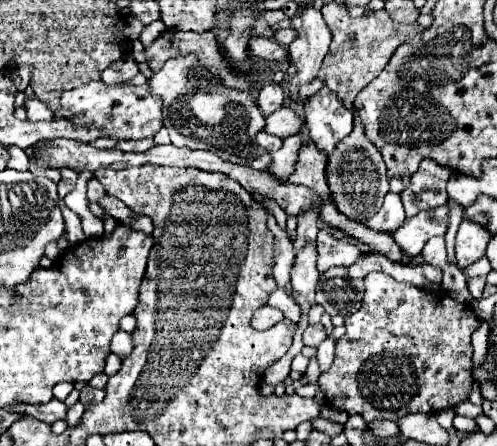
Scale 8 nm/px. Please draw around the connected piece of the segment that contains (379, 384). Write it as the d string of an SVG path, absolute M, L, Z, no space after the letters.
M385 272L365 276L365 296L361 308L345 318L347 334L335 342L335 360L327 372L319 376L319 386L327 394L327 404L347 414L359 414L365 422L401 420L411 412L435 414L443 408L455 408L469 400L473 388L473 348L471 332L479 326L479 318L469 304L461 304L445 292L415 288L397 282Z

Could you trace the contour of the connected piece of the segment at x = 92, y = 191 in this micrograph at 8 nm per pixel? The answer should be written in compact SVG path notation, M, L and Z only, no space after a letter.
M93 177L87 184L87 198L90 202L98 202L102 196L106 195L102 184L95 184L95 177Z

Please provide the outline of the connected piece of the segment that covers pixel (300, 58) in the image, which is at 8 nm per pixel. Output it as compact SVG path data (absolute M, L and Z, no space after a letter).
M309 4L301 16L293 16L291 26L297 30L297 38L289 44L289 60L297 72L289 78L289 98L293 102L305 102L299 96L303 84L311 84L317 78L321 62L331 44L331 32L319 10Z

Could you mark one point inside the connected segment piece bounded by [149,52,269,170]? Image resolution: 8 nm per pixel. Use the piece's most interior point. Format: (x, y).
(224, 120)

